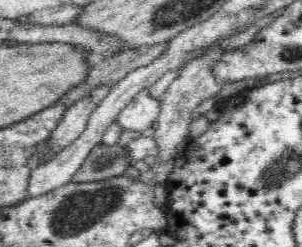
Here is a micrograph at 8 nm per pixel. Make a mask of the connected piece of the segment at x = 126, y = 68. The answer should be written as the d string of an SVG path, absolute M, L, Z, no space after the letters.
M169 41L156 45L144 45L138 49L124 50L108 59L98 58L92 69L87 71L87 76L78 85L71 87L57 103L63 103L69 108L76 101L81 100L97 85L112 84L126 77L127 73L144 65L150 65L154 59L168 49Z

